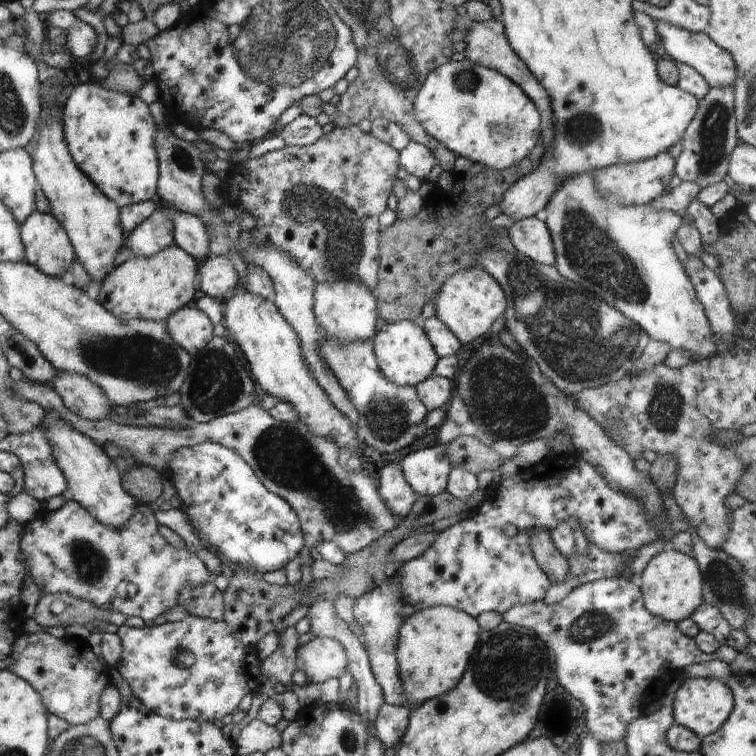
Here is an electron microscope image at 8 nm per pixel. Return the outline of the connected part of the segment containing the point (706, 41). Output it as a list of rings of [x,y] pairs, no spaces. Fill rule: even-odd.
[[[657,19],[656,32],[658,32],[658,40],[664,46],[666,54],[674,60],[680,60],[680,62],[692,66],[708,82],[710,87],[734,86],[734,82],[738,78],[738,72],[736,72],[736,62],[734,62],[732,54],[720,48],[705,33],[688,32]]]

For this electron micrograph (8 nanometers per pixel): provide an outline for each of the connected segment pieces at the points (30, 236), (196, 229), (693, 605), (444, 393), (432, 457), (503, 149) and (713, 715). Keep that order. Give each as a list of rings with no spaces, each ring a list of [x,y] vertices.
[[[36,210],[22,224],[22,240],[26,248],[25,261],[47,276],[63,276],[76,260],[70,236],[51,213]]]
[[[171,207],[164,209],[164,212],[172,220],[176,245],[199,263],[205,260],[210,253],[210,242],[207,228],[200,218]]]
[[[668,546],[654,556],[642,575],[637,577],[643,595],[644,607],[652,614],[664,620],[678,623],[690,618],[690,614],[702,604],[704,582],[696,560]]]
[[[436,374],[428,376],[426,380],[420,382],[420,385],[415,388],[418,399],[426,406],[428,411],[447,408],[455,390],[448,378],[443,378]]]
[[[444,445],[416,450],[398,462],[417,496],[432,497],[447,491],[452,466]]]
[[[468,58],[460,62],[451,60],[438,66],[436,70],[430,70],[416,94],[413,112],[414,118],[420,122],[426,133],[453,154],[474,163],[482,162],[484,166],[490,166],[492,169],[503,170],[518,164],[530,155],[540,141],[540,114],[521,86],[512,82],[506,74],[501,74],[500,70],[492,70],[471,62]]]
[[[688,677],[682,682],[682,686],[676,692],[674,700],[674,723],[684,726],[692,733],[696,734],[700,740],[715,733],[720,726],[727,722],[734,709],[734,698],[730,688],[711,678],[691,678]]]

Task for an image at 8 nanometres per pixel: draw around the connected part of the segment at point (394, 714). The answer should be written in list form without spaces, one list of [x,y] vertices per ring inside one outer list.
[[[384,702],[378,710],[374,728],[376,737],[384,748],[396,748],[408,728],[411,709],[405,705],[394,706]]]

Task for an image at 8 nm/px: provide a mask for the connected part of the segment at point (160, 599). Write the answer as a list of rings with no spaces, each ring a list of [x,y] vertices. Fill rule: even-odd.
[[[69,495],[67,499],[68,502],[66,502],[66,504],[64,504],[64,506],[59,510],[48,512],[48,514],[44,514],[44,516],[38,515],[35,520],[24,525],[23,552],[25,566],[28,567],[28,572],[32,575],[34,584],[36,584],[43,593],[68,593],[69,595],[80,598],[81,600],[92,602],[92,604],[94,604],[94,606],[98,606],[98,608],[103,607],[109,610],[114,610],[114,612],[120,612],[126,617],[139,616],[144,623],[146,623],[148,621],[154,622],[156,619],[159,620],[162,614],[178,604],[180,592],[186,588],[186,584],[188,584],[188,586],[204,586],[212,581],[213,577],[210,570],[208,570],[208,566],[198,558],[198,554],[196,554],[192,548],[188,548],[185,544],[184,548],[177,549],[168,543],[161,534],[159,534],[159,524],[155,520],[153,510],[148,505],[138,504],[136,514],[132,517],[129,525],[124,526],[124,528],[114,530],[114,528],[108,528],[108,526],[104,526],[104,524],[96,522],[96,518],[91,515],[91,512],[80,506],[80,504],[71,499]]]

